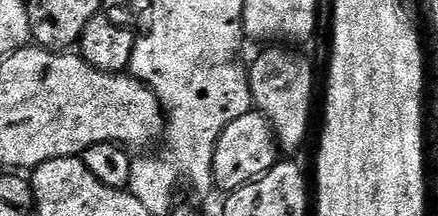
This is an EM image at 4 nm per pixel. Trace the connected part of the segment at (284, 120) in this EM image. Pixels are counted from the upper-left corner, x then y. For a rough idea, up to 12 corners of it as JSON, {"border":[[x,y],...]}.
{"border":[[271,46],[247,81],[280,153],[295,152],[311,128],[311,64]]}

